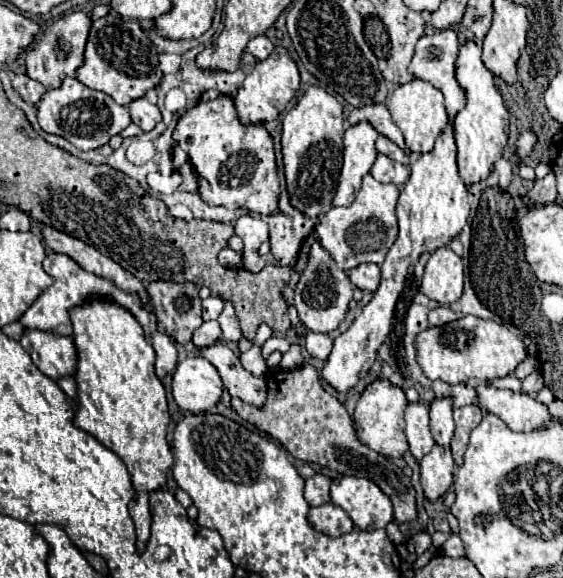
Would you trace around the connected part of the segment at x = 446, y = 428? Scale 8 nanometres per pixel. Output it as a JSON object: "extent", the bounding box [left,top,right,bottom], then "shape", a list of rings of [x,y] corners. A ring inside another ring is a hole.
{"extent":[430,397,454,447],"shape":[[[442,397],[442,399],[432,401],[432,405],[430,405],[430,429],[432,429],[436,445],[450,447],[452,433],[454,433],[452,399],[450,397]]]}

